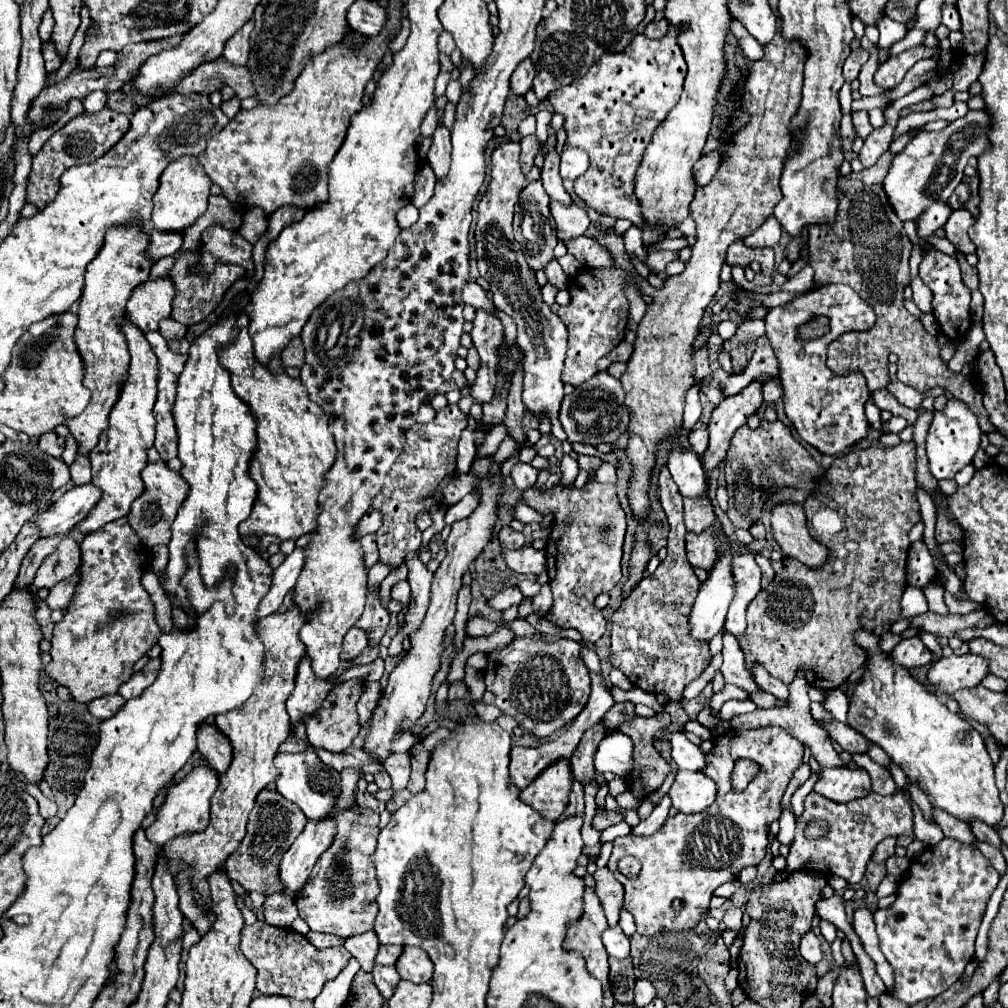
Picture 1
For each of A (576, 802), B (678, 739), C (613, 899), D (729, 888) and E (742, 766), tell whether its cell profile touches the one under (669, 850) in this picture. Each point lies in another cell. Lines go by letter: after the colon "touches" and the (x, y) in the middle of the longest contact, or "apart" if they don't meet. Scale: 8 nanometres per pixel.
A: apart
B: touches (704, 763)
C: touches (618, 882)
D: touches (722, 884)
E: touches (750, 780)

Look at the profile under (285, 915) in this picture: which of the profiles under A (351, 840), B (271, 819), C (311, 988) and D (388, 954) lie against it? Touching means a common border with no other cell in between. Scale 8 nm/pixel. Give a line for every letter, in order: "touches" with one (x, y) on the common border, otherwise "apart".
A: touches (296, 907)
B: touches (274, 892)
C: touches (275, 926)
D: apart

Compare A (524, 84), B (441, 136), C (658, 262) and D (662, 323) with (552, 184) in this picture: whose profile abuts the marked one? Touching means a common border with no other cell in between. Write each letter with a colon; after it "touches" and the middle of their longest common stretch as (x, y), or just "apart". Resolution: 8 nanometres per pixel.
A: apart
B: apart
C: apart
D: apart

